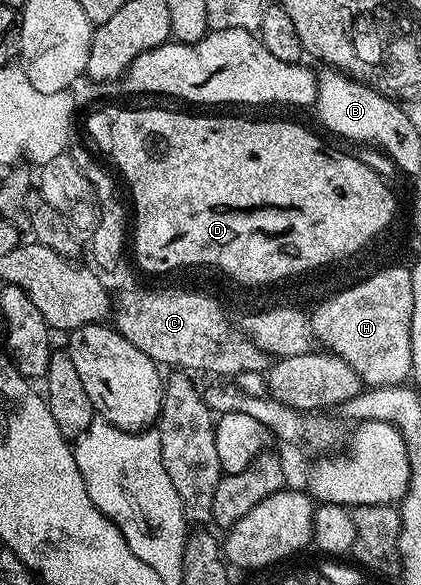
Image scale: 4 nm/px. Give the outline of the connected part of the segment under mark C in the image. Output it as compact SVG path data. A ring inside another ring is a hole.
M124 289L120 291L122 298L120 301L120 323L116 328L120 334L126 337L126 341L130 341L130 345L138 345L138 349L142 349L142 353L146 353L146 357L150 357L157 365L163 365L168 369L183 369L188 373L197 373L196 371L209 371L212 375L229 375L229 377L235 377L242 373L244 370L256 370L260 372L267 372L268 368L272 366L274 359L273 356L256 351L254 347L246 339L241 338L240 334L236 331L232 331L231 327L228 327L228 323L224 322L224 317L217 311L216 304L211 303L206 298L201 298L198 295L184 295L184 294L137 294L132 293L130 290Z

